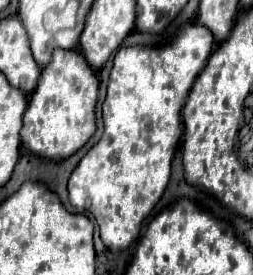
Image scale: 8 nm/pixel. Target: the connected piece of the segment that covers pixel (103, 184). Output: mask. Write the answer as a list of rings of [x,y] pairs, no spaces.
[[[193,21],[179,29],[175,39],[165,47],[121,47],[113,59],[111,79],[107,87],[107,97],[103,101],[103,123],[105,133],[99,143],[79,161],[69,179],[69,203],[77,211],[87,211],[93,215],[101,229],[101,241],[109,251],[127,249],[141,231],[143,219],[151,213],[155,203],[161,199],[169,175],[171,163],[183,134],[181,127],[181,105],[205,67],[213,51],[213,33],[205,25]]]

